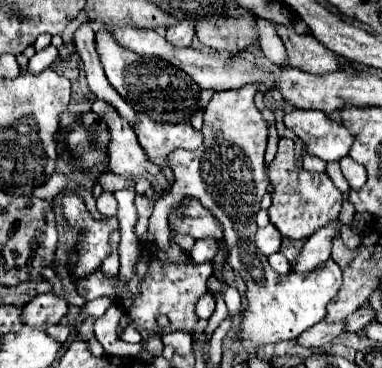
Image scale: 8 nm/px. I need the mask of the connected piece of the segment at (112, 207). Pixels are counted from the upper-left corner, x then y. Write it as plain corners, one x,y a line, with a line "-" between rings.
102,193
98,199
96,199
96,205
98,205
98,211
106,217
116,217
116,199
112,193

